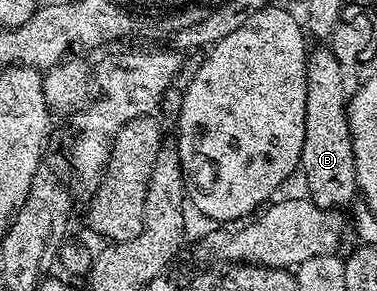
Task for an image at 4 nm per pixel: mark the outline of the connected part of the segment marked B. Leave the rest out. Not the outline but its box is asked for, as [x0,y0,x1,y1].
[299,45,357,209]

